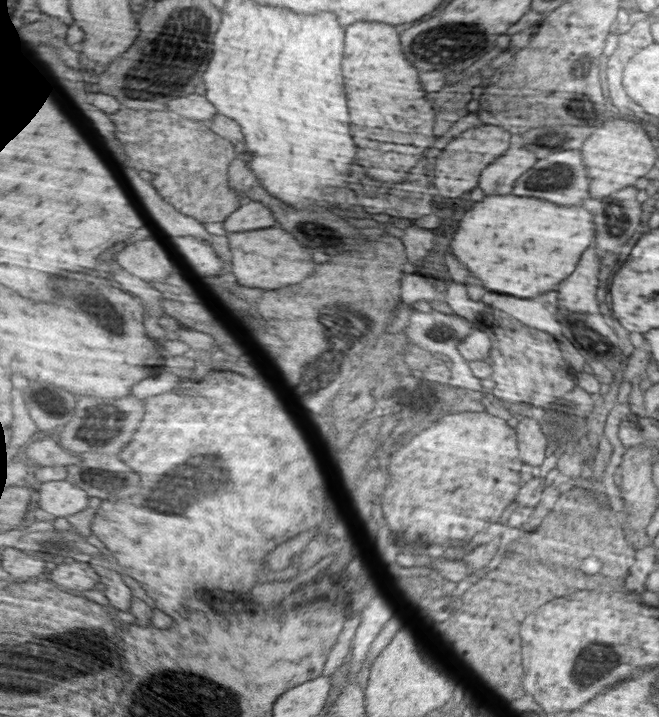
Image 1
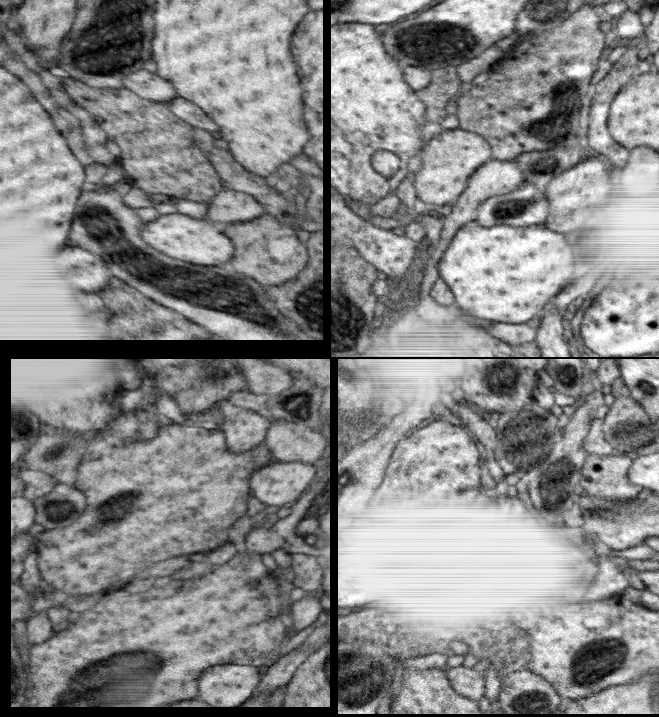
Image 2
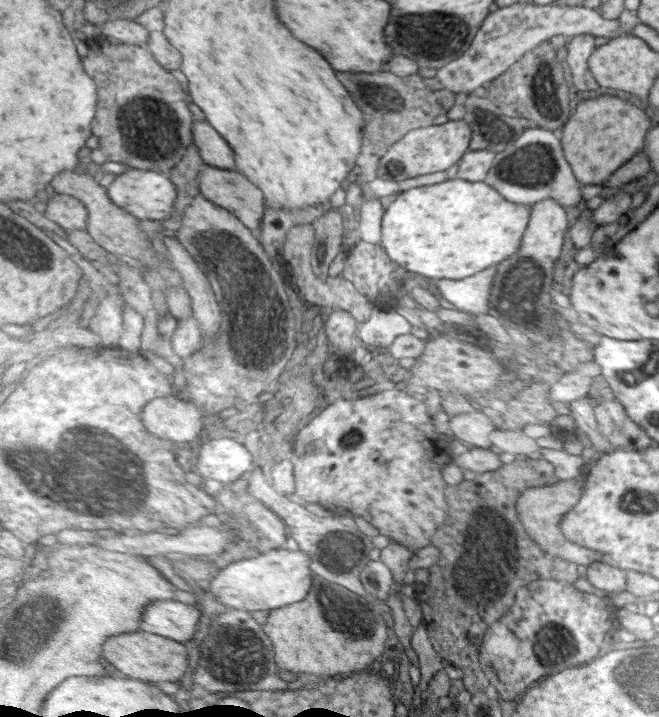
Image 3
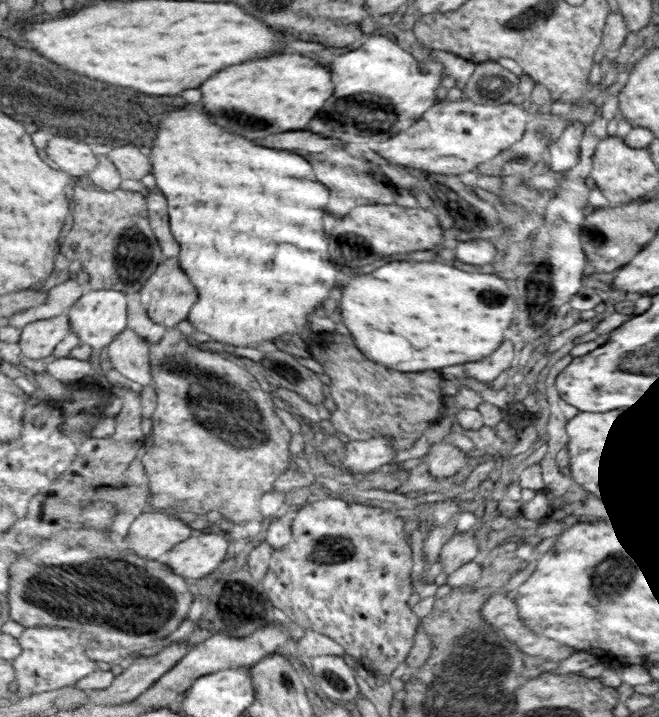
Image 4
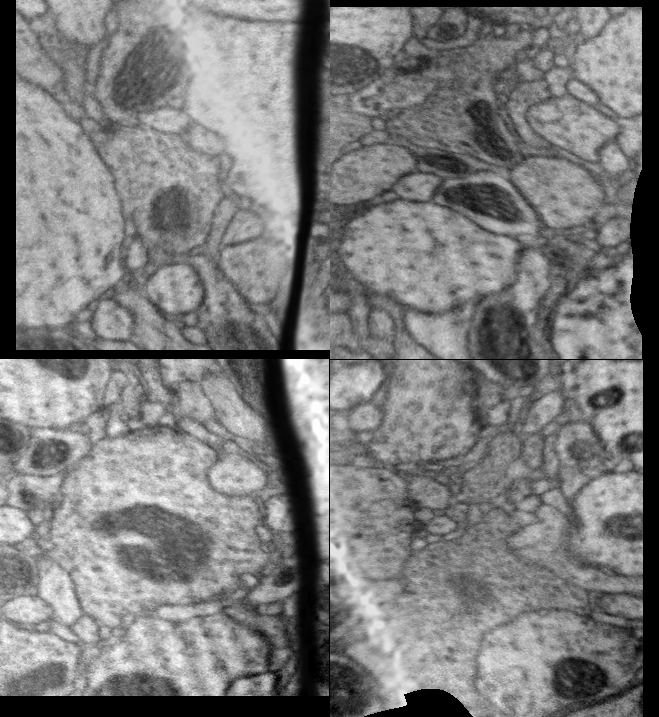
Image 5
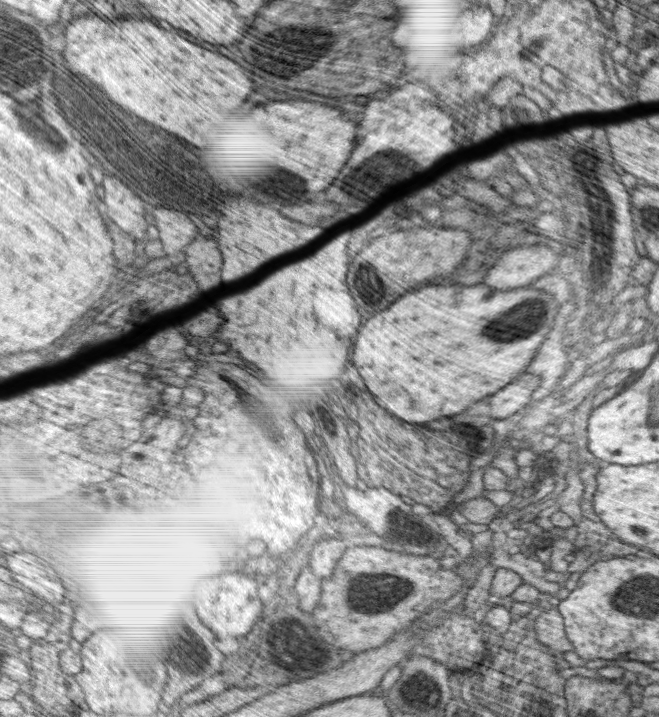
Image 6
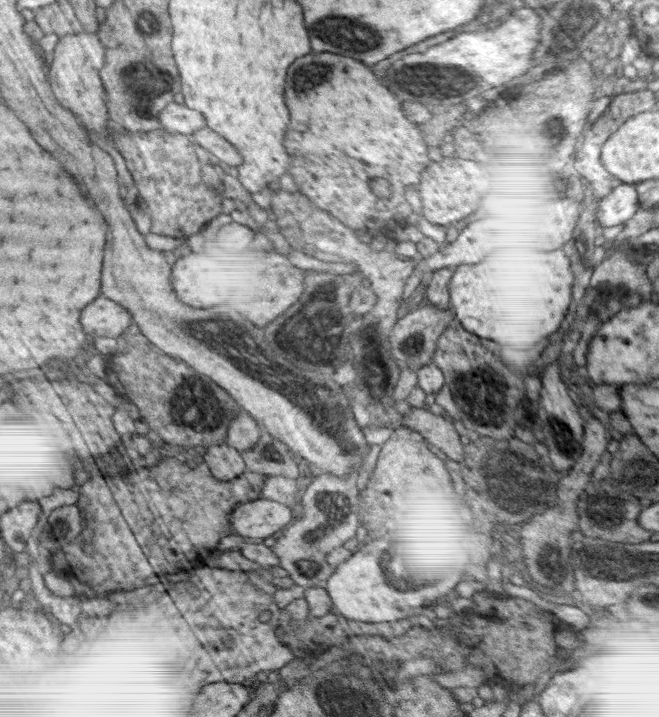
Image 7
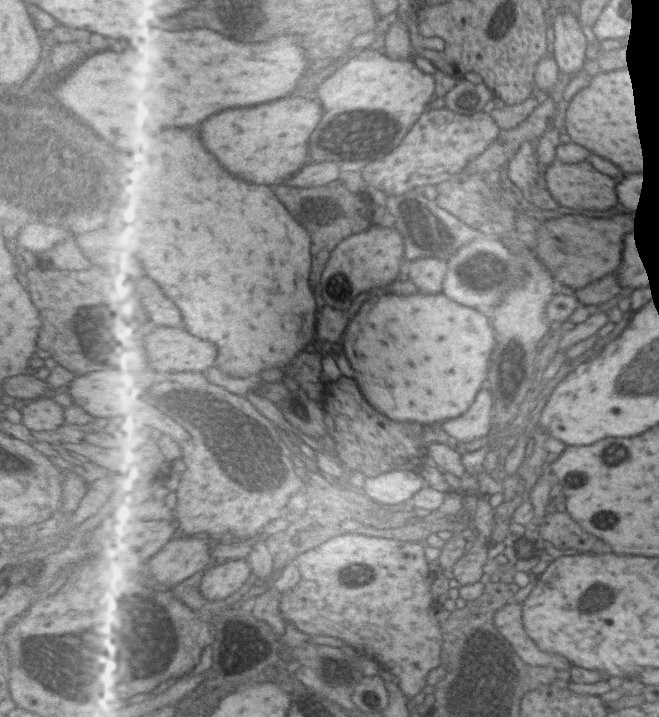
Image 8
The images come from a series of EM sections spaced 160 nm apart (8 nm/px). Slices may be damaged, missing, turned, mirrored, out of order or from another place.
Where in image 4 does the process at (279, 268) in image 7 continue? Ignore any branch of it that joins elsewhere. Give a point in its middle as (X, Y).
(168, 296)

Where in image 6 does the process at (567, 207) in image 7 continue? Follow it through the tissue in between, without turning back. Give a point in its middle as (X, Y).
(656, 214)

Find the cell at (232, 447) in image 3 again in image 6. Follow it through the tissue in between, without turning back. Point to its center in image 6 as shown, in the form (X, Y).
(233, 606)

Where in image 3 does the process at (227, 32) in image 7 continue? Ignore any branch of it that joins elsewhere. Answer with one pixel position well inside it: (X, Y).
(293, 128)

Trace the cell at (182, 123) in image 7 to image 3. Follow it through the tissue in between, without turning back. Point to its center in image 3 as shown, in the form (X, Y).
(129, 32)

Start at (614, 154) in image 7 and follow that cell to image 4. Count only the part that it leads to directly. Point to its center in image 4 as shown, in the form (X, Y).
(620, 175)

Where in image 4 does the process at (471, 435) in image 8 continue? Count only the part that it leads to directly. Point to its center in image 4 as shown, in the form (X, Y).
(489, 368)

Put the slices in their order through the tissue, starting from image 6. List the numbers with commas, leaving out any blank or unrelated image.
6, 4, 8, 3, 5, 1, 2, 7

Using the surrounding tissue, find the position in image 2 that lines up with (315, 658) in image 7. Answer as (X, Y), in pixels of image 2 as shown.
(318, 634)

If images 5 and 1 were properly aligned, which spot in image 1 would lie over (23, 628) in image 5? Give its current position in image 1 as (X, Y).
(79, 596)

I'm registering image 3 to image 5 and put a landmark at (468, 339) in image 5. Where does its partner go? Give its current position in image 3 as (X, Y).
(482, 299)

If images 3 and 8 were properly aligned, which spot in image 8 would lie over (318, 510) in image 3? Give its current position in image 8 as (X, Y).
(314, 627)

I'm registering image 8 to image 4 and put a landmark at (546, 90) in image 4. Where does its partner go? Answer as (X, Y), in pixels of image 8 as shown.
(506, 107)

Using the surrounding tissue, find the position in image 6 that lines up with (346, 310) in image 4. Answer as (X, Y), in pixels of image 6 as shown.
(362, 352)

